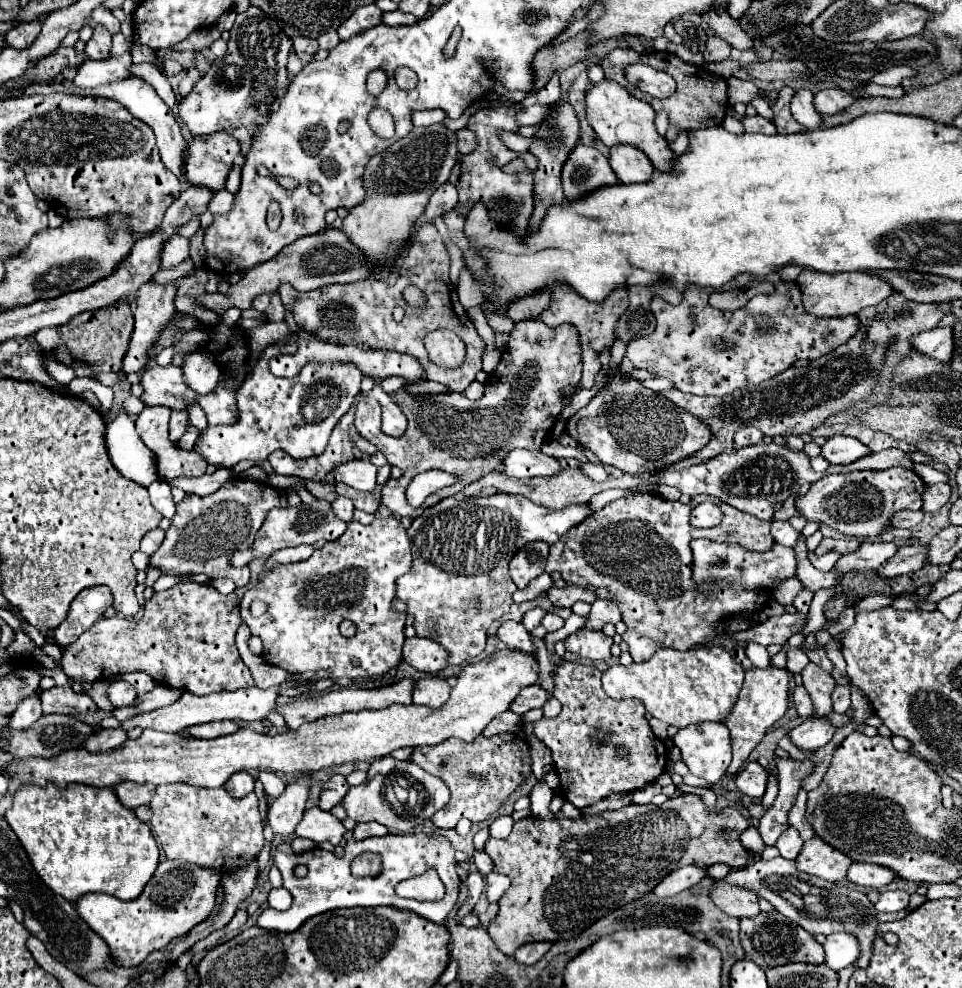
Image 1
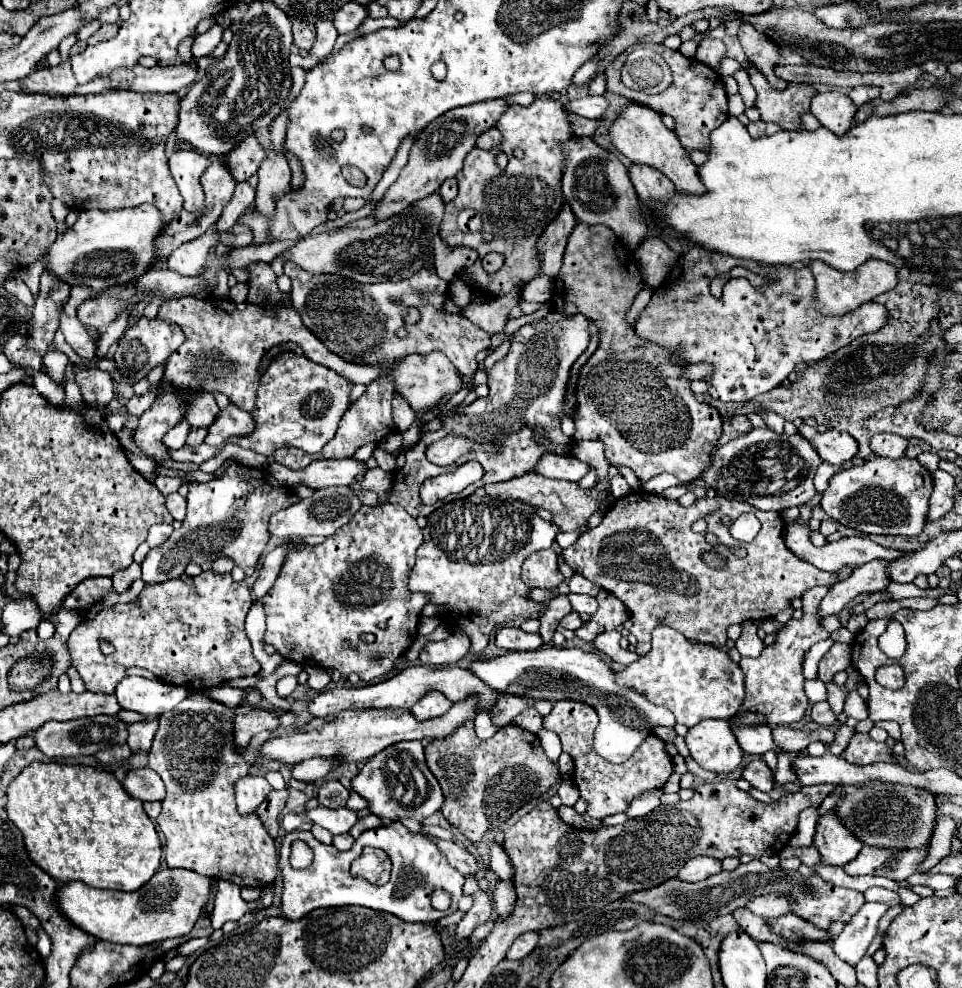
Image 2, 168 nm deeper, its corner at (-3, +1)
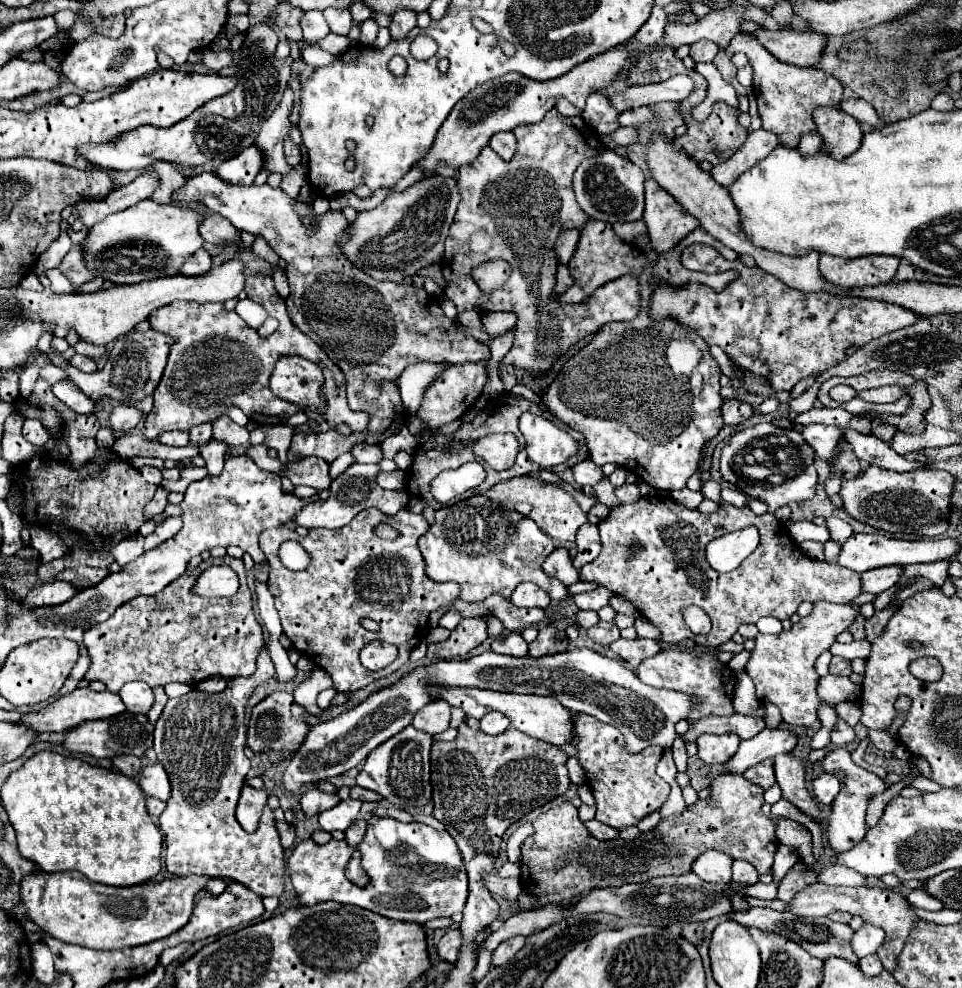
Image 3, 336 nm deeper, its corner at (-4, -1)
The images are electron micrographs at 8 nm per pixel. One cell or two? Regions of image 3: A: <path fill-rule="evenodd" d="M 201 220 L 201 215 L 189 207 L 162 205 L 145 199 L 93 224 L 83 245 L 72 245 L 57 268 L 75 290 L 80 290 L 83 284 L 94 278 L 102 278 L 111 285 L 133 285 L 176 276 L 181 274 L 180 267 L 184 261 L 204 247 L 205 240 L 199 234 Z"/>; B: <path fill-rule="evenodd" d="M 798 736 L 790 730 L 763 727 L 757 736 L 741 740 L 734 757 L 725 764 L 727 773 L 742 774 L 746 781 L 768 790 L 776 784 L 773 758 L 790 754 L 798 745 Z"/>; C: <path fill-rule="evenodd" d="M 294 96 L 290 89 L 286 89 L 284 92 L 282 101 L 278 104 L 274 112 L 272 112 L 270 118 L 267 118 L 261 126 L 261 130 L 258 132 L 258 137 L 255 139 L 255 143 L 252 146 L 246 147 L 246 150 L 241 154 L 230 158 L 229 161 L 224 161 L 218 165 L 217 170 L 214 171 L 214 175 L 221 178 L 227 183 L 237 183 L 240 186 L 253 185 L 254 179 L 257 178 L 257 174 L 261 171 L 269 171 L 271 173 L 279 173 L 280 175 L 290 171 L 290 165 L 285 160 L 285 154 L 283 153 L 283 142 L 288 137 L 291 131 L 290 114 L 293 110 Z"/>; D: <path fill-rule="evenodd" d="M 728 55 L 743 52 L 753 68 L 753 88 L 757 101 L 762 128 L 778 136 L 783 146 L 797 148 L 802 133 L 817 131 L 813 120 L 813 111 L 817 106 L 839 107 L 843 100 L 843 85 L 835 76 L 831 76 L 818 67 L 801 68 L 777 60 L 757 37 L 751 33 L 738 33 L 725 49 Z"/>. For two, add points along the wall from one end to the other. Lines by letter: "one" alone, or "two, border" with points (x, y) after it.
A: two, border (83, 245), (82, 256), (85, 268), (94, 277)
B: two, border (772, 759), (766, 758), (747, 767), (741, 773)
C: two, border (253, 145), (260, 149), (263, 156), (262, 170)
D: one

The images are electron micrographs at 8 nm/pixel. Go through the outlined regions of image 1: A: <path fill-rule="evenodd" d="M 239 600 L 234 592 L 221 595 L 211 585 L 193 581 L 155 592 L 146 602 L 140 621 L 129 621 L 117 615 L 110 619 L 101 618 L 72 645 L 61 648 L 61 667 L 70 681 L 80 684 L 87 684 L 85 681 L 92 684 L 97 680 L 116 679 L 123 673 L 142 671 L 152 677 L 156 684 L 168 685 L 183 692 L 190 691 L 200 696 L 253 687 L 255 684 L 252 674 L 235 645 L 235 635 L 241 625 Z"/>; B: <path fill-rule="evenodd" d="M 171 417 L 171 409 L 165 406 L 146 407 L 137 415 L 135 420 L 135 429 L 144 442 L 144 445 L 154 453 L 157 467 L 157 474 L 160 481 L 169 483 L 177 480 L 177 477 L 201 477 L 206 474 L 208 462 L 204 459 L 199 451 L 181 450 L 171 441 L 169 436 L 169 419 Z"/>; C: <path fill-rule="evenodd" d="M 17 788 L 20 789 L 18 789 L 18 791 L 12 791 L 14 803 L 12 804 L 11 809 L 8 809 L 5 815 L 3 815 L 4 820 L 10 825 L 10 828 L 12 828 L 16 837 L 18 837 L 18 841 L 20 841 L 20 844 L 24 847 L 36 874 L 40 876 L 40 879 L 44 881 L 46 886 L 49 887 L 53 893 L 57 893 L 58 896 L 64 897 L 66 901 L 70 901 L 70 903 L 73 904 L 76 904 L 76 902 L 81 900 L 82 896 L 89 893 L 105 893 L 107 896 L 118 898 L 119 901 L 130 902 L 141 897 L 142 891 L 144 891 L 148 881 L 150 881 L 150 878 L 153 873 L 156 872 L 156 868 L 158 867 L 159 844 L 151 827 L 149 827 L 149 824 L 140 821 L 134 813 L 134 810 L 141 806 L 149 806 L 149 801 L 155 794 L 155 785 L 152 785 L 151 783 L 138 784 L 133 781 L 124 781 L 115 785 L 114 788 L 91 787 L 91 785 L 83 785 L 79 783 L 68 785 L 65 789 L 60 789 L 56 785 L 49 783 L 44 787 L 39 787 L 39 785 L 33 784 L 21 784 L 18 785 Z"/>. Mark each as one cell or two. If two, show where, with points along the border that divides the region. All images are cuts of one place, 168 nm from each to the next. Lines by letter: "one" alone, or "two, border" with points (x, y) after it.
A: one
B: one
C: two, border (113, 788), (115, 796), (127, 808), (133, 810)

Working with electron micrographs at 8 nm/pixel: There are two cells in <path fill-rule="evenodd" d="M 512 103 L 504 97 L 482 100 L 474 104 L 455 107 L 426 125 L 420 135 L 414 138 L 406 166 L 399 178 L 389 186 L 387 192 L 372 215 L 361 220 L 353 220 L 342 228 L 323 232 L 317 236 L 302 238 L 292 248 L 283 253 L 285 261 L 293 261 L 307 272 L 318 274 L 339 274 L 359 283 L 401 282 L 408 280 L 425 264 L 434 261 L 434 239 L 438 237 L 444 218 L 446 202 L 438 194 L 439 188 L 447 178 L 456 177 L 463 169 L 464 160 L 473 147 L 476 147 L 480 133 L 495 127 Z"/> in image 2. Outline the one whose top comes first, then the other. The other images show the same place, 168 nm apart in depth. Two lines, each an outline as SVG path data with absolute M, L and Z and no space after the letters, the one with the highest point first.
M504 97L482 100L455 107L426 125L420 135L414 138L407 164L401 170L399 178L389 186L382 201L372 212L374 219L388 219L414 204L416 200L438 192L443 181L456 177L463 169L464 160L469 152L472 152L473 147L476 147L480 133L495 127L501 115L504 115L511 105L512 103L507 102Z
M434 192L388 219L376 220L370 215L330 232L308 235L284 251L284 260L293 261L314 275L339 274L359 283L408 280L434 261L434 239L439 236L445 207L443 197Z

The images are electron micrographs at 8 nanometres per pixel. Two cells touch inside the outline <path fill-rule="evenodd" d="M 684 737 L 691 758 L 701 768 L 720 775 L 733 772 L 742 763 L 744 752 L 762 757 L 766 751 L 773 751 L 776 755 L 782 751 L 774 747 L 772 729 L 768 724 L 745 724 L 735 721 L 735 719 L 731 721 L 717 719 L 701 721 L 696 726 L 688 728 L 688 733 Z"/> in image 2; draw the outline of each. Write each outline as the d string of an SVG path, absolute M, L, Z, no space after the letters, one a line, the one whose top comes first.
M708 719L688 728L686 746L701 768L724 775L741 763L743 751L731 731L729 721Z
M732 719L729 725L743 753L762 757L766 751L773 751L776 755L782 751L774 747L772 729L768 724L745 724Z

